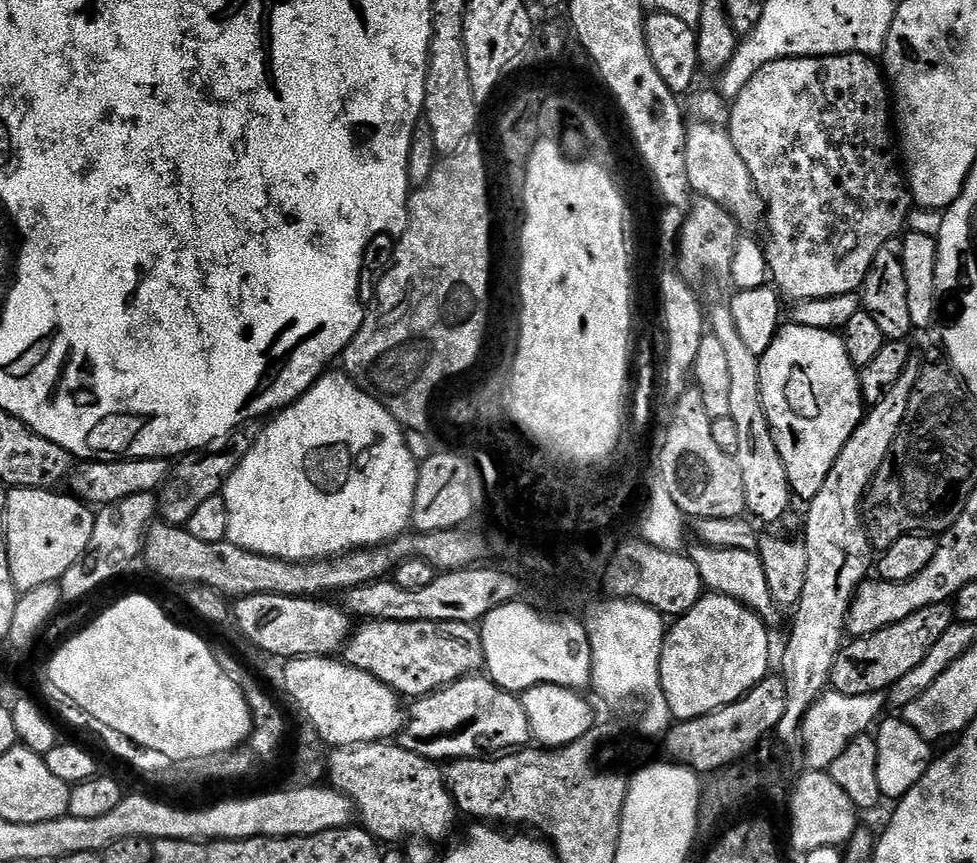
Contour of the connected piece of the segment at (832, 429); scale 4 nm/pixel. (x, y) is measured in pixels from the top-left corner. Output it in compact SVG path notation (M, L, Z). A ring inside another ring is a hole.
M788 322L777 332L774 342L770 342L770 350L760 357L760 381L762 406L774 434L774 446L778 446L778 454L782 454L786 478L793 493L799 499L801 496L801 501L812 500L822 482L826 482L830 466L834 466L838 454L842 454L842 446L846 446L846 442L850 442L850 434L858 430L866 411L856 363L850 354L846 354L843 335L827 328Z

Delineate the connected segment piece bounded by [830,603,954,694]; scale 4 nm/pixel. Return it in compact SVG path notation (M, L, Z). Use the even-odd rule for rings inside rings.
M951 603L926 606L910 618L886 626L869 636L849 639L840 649L834 662L831 687L842 694L887 693L898 682L898 678L910 674L922 658L930 654L930 646L942 638L942 633L954 623L954 608Z

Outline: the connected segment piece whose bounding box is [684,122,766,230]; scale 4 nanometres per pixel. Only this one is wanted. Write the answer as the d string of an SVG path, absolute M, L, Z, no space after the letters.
M693 122L687 125L688 141L684 147L686 154L686 174L690 186L697 197L705 196L718 206L725 208L740 225L741 229L756 228L765 223L766 205L764 197L756 188L754 178L742 158L738 154L738 146L728 137L723 127L713 124Z

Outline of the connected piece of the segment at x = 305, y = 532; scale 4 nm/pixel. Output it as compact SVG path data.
M325 371L308 391L302 393L287 408L275 413L263 425L262 438L257 439L256 447L250 450L246 458L242 458L239 472L235 472L232 478L225 482L222 495L226 502L226 510L230 510L227 539L229 544L283 560L322 560L358 548L387 544L389 540L395 540L397 536L405 535L409 531L414 510L414 494L418 490L418 478L422 475L422 468L414 454L410 454L405 429L400 427L391 412L387 412L370 394L363 392L343 371L332 371Z

